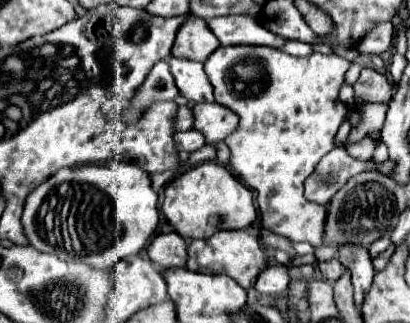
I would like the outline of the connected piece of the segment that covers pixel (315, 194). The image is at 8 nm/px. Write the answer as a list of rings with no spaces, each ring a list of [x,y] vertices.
[[[334,148],[332,152],[328,152],[328,156],[324,156],[316,168],[316,172],[304,182],[306,186],[306,198],[314,200],[316,204],[324,204],[328,206],[328,200],[332,200],[332,196],[348,182],[350,176],[376,168],[382,174],[388,174],[392,170],[392,162],[386,160],[382,166],[378,166],[376,162],[362,162],[356,160],[352,156],[348,156],[346,148]]]

